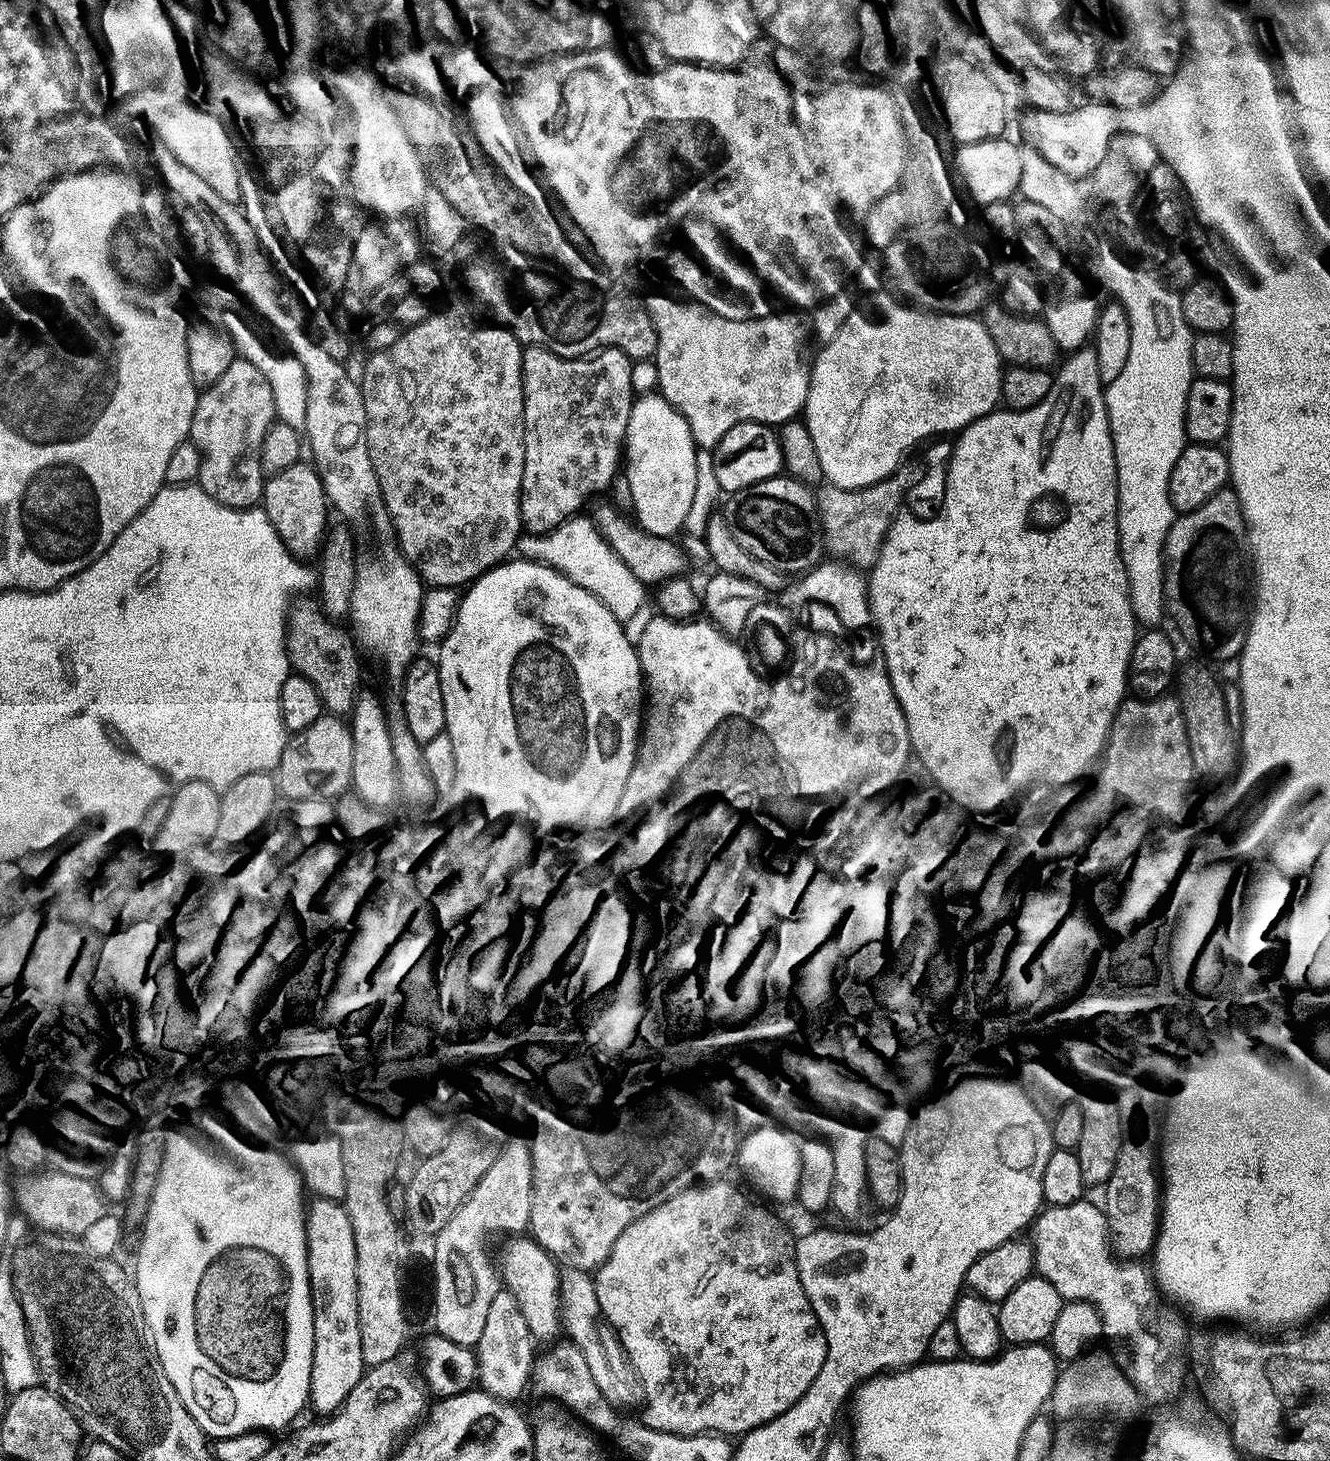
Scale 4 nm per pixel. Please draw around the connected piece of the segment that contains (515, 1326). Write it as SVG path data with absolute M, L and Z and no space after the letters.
M502 1288L491 1303L480 1340L474 1347L479 1387L500 1400L515 1401L531 1381L536 1360L535 1337L526 1325L517 1300Z

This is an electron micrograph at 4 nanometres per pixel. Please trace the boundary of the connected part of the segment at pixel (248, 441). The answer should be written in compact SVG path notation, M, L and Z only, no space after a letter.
M243 358L230 362L222 376L197 395L190 439L200 451L202 458L198 483L205 494L213 500L219 500L228 508L250 508L261 503L266 480L262 475L261 457L258 453L261 451L264 436L276 419L274 394L270 382L266 382L262 370L258 370L254 362Z

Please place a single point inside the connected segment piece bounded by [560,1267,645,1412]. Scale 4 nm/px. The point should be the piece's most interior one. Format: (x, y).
(617, 1378)

